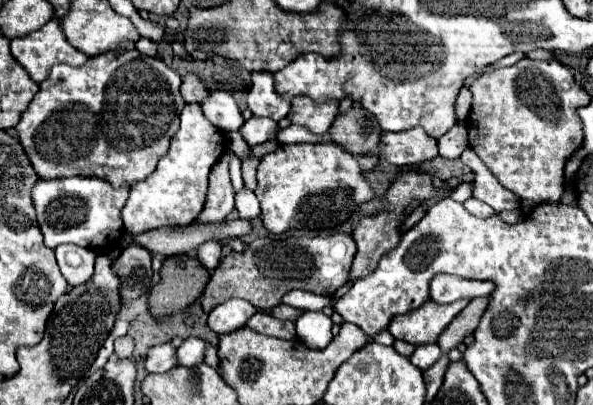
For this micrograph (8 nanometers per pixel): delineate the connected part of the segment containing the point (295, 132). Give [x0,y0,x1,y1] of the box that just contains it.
[277,125,329,143]

